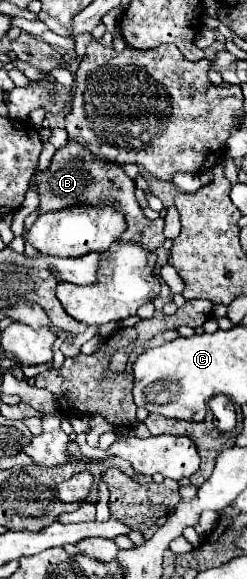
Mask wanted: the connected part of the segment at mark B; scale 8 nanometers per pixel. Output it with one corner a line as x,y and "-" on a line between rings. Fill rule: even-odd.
68,138
68,142
60,150
56,150
50,166
46,170
38,170
32,182
36,184
36,190
40,196
40,204
36,208
38,214
56,212
72,206
114,206
114,210
124,214
128,224
128,228
118,238
120,242
140,244
146,250
156,250
164,242
164,234
162,234
164,218
148,220
144,216
134,196
134,190
136,190
134,180
130,180
130,176
120,168
120,164
94,158
94,154
86,146
78,144
76,140

